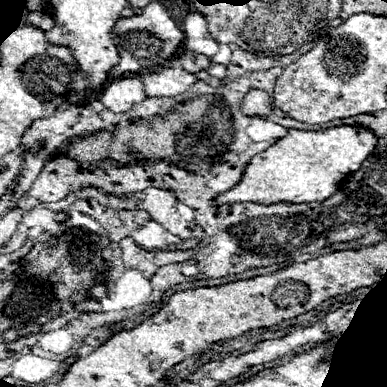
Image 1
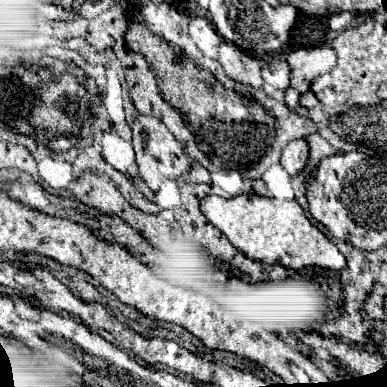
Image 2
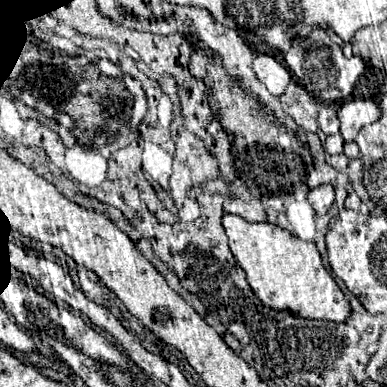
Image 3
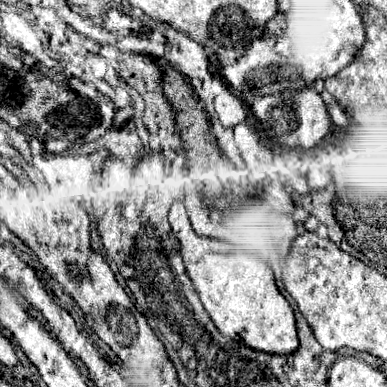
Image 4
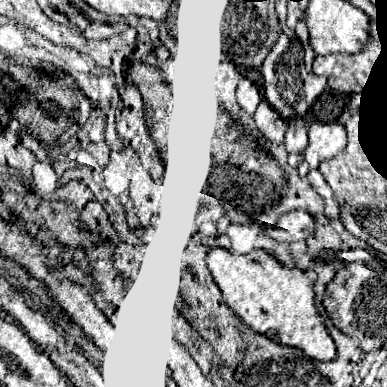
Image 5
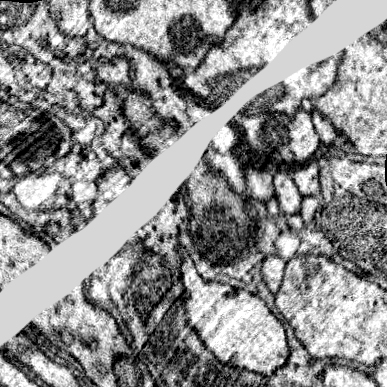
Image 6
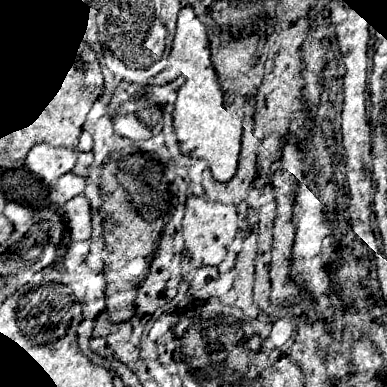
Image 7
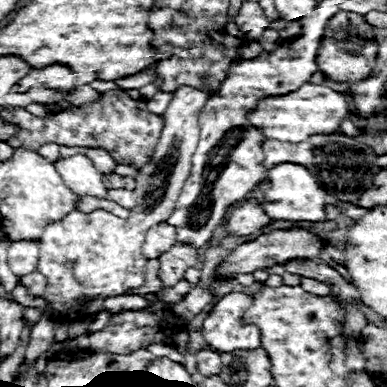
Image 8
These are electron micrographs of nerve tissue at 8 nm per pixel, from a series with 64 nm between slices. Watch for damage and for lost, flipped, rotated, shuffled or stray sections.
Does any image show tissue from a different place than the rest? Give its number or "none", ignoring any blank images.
8

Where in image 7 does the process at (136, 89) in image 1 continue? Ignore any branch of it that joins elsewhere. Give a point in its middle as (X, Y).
(77, 253)

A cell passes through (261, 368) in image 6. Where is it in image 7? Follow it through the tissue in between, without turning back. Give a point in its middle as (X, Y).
(207, 116)

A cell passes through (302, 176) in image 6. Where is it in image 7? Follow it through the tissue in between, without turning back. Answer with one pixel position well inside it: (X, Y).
(49, 162)

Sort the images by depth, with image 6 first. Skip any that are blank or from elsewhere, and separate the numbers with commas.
6, 4, 1, 3, 2, 5, 7

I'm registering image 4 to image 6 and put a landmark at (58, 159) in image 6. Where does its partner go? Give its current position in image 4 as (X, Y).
(92, 138)

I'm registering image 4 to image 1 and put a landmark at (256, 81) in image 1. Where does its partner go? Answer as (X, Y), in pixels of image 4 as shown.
(307, 218)

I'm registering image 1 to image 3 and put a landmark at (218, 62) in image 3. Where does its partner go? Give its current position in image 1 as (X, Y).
(87, 130)

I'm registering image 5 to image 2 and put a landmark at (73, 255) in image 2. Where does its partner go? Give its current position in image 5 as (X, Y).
(32, 268)

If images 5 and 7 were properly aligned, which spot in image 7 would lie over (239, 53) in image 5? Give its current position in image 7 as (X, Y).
(62, 292)

